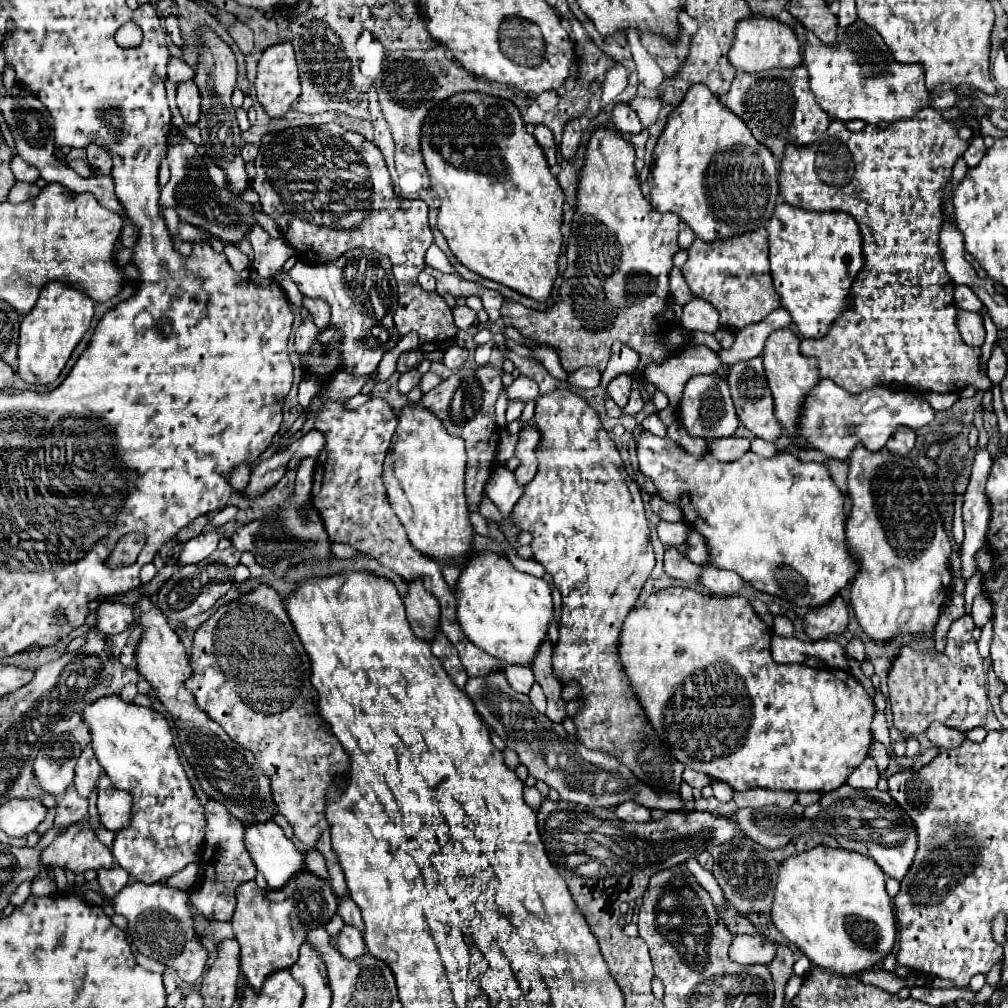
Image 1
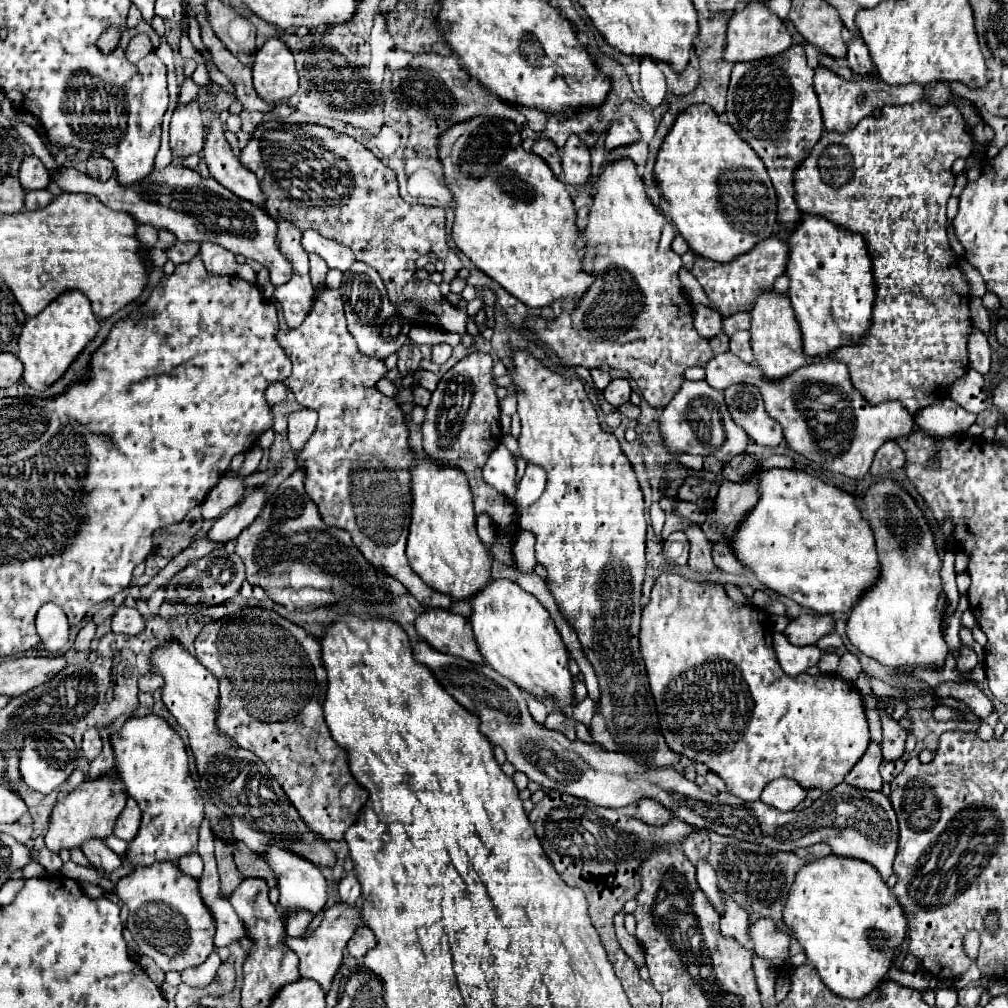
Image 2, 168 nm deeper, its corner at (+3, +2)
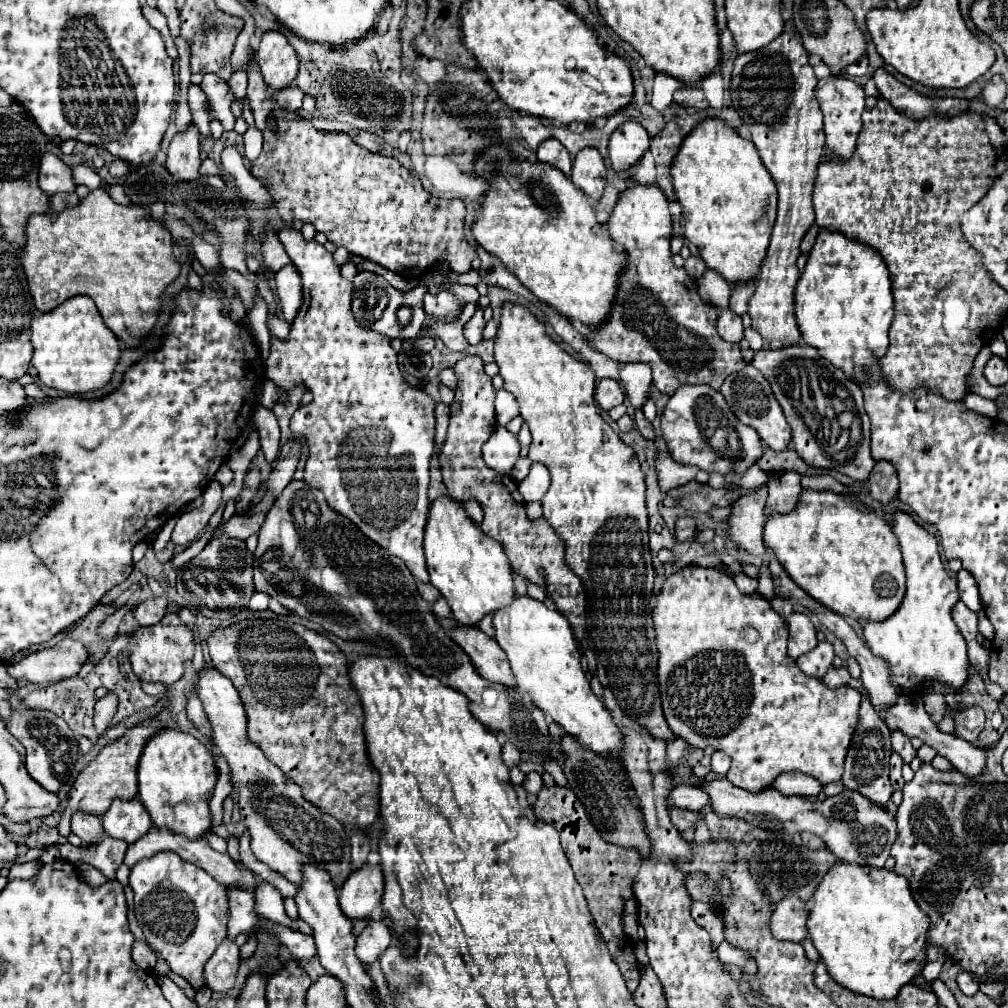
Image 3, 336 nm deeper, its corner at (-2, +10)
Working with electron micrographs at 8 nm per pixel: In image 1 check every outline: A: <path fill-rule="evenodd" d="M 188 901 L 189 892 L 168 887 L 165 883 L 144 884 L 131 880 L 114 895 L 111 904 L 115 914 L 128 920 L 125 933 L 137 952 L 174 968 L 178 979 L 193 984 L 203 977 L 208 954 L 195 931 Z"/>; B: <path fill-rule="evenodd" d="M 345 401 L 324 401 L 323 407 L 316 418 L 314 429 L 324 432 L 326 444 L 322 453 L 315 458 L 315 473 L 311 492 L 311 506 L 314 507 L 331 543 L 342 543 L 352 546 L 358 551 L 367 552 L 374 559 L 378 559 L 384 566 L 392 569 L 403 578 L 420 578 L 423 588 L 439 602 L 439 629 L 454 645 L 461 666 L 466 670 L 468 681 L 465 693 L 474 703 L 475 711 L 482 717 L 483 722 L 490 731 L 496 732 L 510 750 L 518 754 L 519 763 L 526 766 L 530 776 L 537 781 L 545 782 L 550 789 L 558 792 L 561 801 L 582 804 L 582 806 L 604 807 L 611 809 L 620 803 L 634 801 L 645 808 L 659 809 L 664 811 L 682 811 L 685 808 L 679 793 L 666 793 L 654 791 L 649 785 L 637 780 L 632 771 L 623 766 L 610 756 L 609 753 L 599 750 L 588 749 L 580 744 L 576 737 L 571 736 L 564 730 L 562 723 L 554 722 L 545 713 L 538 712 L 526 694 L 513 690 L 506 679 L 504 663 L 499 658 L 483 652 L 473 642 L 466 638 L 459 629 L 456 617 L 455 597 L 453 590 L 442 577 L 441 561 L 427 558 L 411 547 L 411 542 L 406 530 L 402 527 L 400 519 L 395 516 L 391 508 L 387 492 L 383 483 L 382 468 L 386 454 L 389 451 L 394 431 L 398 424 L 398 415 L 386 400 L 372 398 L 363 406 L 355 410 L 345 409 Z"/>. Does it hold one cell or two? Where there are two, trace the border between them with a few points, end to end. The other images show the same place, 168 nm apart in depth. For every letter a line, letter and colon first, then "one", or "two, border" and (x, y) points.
A: one
B: two, border (502, 669), (499, 668), (487, 675), (468, 677)

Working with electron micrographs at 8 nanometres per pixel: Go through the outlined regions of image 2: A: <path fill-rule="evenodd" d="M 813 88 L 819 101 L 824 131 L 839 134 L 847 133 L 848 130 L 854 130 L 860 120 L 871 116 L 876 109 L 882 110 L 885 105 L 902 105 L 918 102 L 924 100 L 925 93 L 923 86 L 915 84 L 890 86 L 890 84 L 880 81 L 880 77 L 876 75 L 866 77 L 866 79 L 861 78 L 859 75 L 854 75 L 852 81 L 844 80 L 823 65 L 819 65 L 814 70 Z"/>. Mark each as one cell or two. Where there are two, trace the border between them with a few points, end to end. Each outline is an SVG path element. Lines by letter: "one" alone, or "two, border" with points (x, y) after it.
A: one

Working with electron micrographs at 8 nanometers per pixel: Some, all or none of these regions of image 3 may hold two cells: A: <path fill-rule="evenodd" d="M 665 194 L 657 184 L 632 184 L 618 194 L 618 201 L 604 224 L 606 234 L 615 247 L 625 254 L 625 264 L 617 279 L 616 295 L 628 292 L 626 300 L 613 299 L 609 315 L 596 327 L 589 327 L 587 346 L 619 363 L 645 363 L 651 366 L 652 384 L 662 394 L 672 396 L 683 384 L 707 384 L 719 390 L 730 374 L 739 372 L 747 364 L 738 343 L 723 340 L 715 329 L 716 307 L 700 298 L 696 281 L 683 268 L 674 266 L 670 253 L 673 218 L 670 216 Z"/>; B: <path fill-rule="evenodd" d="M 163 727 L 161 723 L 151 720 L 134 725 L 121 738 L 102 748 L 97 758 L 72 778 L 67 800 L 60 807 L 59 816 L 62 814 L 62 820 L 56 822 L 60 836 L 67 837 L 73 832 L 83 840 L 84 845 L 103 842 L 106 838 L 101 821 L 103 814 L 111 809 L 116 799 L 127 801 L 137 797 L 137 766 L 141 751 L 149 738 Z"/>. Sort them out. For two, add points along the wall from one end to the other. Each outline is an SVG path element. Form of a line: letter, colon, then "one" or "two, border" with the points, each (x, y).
A: one
B: two, border (101, 818), (92, 813), (78, 812), (70, 821), (72, 831)

